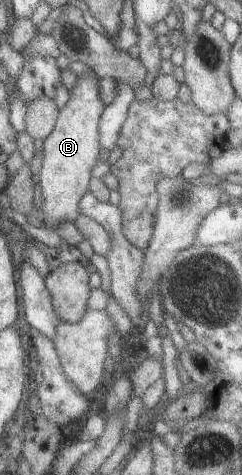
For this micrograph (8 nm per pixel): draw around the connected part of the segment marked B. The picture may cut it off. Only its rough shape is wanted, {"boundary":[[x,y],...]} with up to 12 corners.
{"boundary":[[77,76],[42,139],[46,229],[78,215],[105,106]]}

